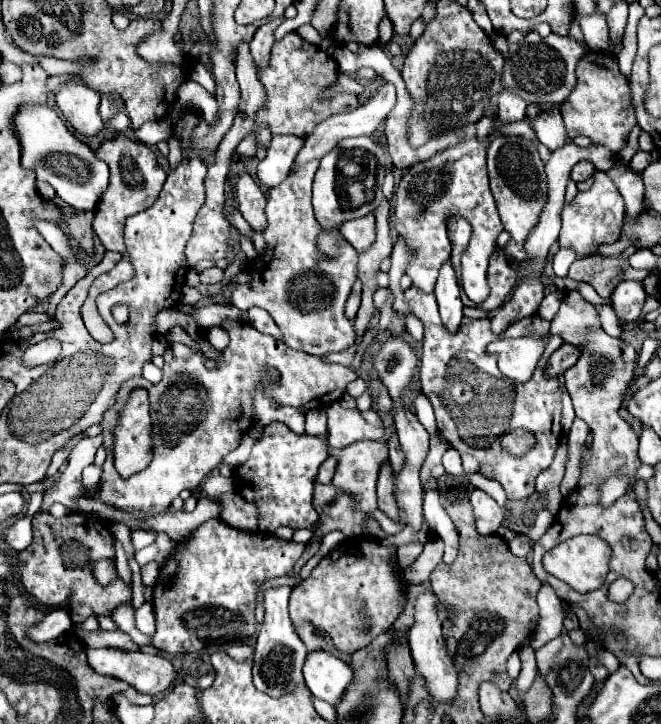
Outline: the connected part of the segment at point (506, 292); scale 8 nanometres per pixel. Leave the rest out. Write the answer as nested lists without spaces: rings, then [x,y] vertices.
[[[507,263],[507,281],[491,281],[491,295],[489,295],[489,299],[487,299],[485,303],[475,305],[473,301],[469,301],[469,298],[464,292],[461,293],[461,300],[465,305],[469,305],[469,307],[481,307],[481,309],[485,309],[485,311],[493,311],[493,309],[497,309],[499,305],[503,305],[503,301],[505,301],[505,299],[511,295],[511,291],[515,289],[517,281],[519,281],[517,271],[515,271],[513,267],[509,267],[509,263]]]

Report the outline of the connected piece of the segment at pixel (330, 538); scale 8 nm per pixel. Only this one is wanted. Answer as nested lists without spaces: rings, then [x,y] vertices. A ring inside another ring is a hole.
[[[332,531],[331,533],[328,533],[323,538],[320,548],[315,556],[303,565],[303,569],[301,569],[301,573],[299,573],[301,579],[307,579],[309,573],[311,573],[311,569],[313,569],[313,567],[315,567],[323,557],[329,555],[329,553],[334,549],[337,549],[337,547],[340,547],[341,543],[343,543],[345,539],[347,539],[346,536],[340,531]]]

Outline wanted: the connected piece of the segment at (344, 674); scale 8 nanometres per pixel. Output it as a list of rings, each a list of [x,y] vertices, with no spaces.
[[[313,651],[305,659],[303,675],[309,691],[315,697],[335,705],[339,703],[341,693],[345,693],[345,689],[349,687],[353,669],[333,653]]]

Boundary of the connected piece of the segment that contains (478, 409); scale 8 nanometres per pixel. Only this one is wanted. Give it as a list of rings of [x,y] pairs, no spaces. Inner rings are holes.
[[[411,285],[405,291],[405,301],[411,305],[413,313],[423,321],[425,325],[425,339],[423,339],[423,351],[421,351],[421,367],[419,367],[419,379],[423,385],[423,395],[431,401],[433,409],[435,409],[435,417],[437,417],[437,429],[439,433],[451,441],[451,445],[459,451],[459,453],[469,453],[473,455],[479,465],[481,465],[481,473],[489,479],[497,479],[507,497],[509,499],[527,499],[531,493],[535,493],[535,477],[545,471],[553,461],[553,453],[557,449],[561,439],[561,393],[559,393],[559,381],[557,379],[545,379],[545,367],[547,359],[551,357],[551,353],[555,349],[559,349],[563,345],[561,337],[551,335],[549,331],[549,321],[539,319],[537,315],[527,317],[523,321],[517,321],[515,325],[507,327],[501,337],[543,337],[547,339],[545,351],[541,355],[541,359],[537,364],[537,369],[531,379],[526,383],[513,383],[509,379],[505,379],[497,365],[495,359],[491,355],[485,353],[485,347],[491,343],[493,339],[493,331],[491,331],[491,323],[489,319],[463,319],[459,329],[455,333],[447,331],[441,317],[439,317],[439,309],[437,309],[437,301],[433,293],[425,293],[419,287]],[[515,429],[525,429],[529,433],[535,435],[535,445],[533,449],[529,449],[522,457],[515,457],[506,452],[501,447],[501,437],[507,431],[515,431]]]

